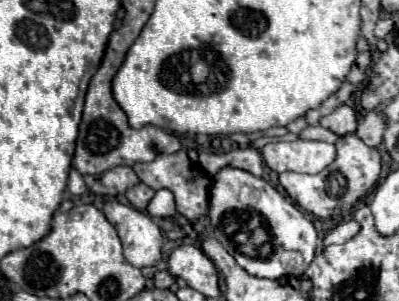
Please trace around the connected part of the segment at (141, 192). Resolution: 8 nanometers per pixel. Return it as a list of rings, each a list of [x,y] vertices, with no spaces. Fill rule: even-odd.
[[[144,182],[128,188],[128,192],[126,192],[128,202],[130,202],[134,208],[138,208],[138,210],[146,210],[146,206],[148,206],[148,202],[150,202],[152,196],[154,196],[154,190],[148,188]]]

